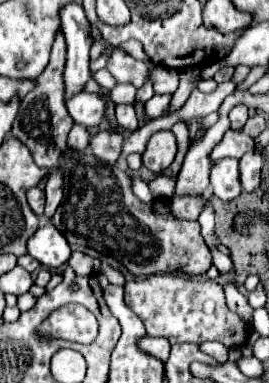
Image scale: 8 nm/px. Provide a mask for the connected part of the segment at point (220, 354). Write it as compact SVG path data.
M203 343L201 349L205 353L209 353L213 359L217 359L219 363L225 363L227 361L227 349L221 347L221 343Z

